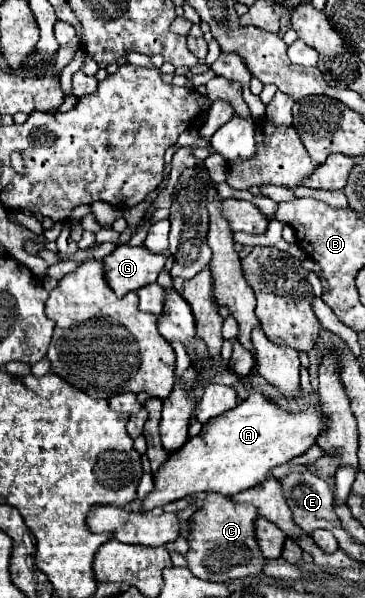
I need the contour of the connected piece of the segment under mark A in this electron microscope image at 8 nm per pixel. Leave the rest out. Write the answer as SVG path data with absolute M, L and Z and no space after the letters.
M253 393L235 409L207 421L197 437L189 437L179 451L169 455L153 475L153 491L141 501L139 511L147 513L195 493L235 495L259 485L273 467L303 455L317 441L323 427L325 419L315 407L307 407L303 413L287 413L261 393Z

